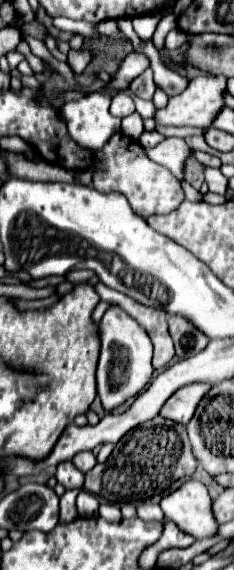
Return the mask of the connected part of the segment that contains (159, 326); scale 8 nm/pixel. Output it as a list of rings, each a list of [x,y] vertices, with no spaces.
[[[105,284],[95,286],[97,294],[101,296],[103,302],[115,302],[119,304],[125,312],[129,312],[149,334],[153,342],[153,368],[163,368],[173,356],[173,340],[167,332],[167,312],[161,312],[161,308],[149,308],[145,304],[137,304],[135,300],[129,300],[129,296],[121,296],[121,292],[115,292],[107,288]]]

